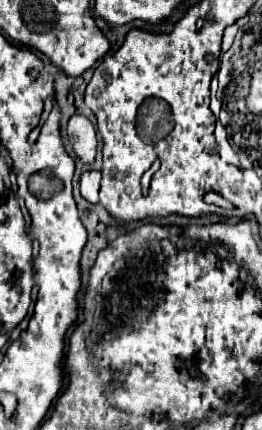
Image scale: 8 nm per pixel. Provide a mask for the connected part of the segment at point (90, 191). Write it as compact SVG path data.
M83 171L81 179L79 179L81 195L89 203L99 203L99 181L101 181L101 173L99 171Z

